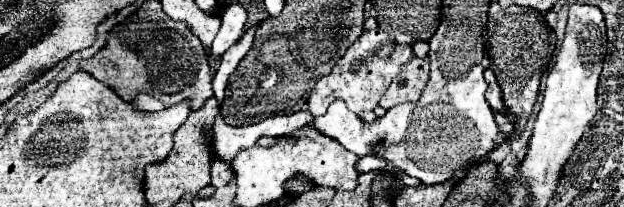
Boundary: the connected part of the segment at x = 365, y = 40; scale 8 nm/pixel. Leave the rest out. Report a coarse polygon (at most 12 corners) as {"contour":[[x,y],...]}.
{"contour":[[363,32],[317,80],[313,116],[343,100],[357,116],[377,106],[413,48]]}

